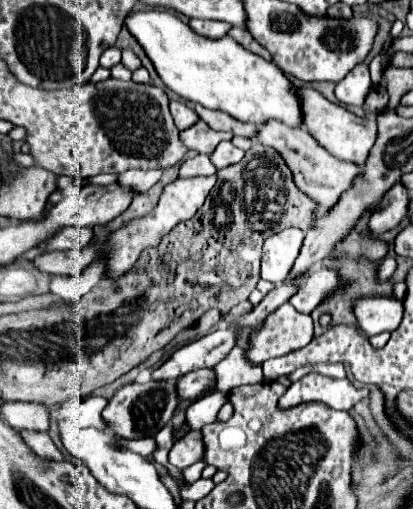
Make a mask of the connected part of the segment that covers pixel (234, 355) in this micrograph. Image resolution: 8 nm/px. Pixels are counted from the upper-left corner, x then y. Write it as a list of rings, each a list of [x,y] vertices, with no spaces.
[[[233,348],[229,352],[229,356],[225,356],[215,368],[215,390],[221,390],[223,394],[227,394],[231,388],[241,386],[241,384],[253,384],[253,382],[261,382],[263,380],[263,372],[261,366],[251,366],[249,360],[243,358],[245,352],[243,348]]]

